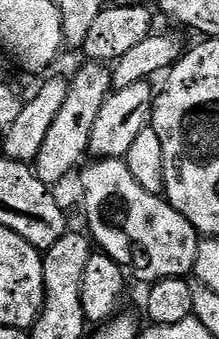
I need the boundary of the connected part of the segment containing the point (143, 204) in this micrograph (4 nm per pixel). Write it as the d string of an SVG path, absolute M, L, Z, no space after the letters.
M122 158L92 160L80 172L83 183L83 212L94 244L108 257L141 281L154 283L165 278L187 277L194 272L200 234L166 198L145 191Z

